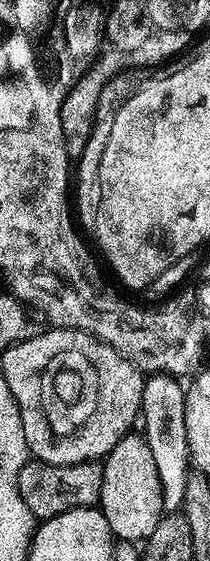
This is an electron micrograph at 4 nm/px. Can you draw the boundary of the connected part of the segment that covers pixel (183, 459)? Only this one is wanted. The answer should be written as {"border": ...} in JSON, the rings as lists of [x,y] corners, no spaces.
{"border":[[[162,372],[148,375],[144,379],[140,406],[140,411],[145,416],[145,430],[142,435],[149,446],[149,452],[152,453],[153,464],[156,465],[166,513],[176,513],[182,509],[188,476],[191,473],[184,416],[186,391],[178,382],[180,381],[174,375]]]}

